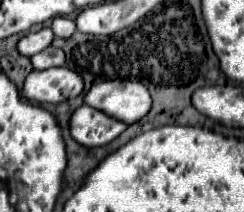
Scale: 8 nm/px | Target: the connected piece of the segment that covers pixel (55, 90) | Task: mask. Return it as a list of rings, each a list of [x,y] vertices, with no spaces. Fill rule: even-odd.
[[[60,66],[60,68],[42,70],[42,72],[32,70],[22,88],[22,96],[40,104],[44,102],[60,104],[76,98],[82,90],[84,90],[84,80],[78,76],[78,72],[72,72],[70,68]]]

